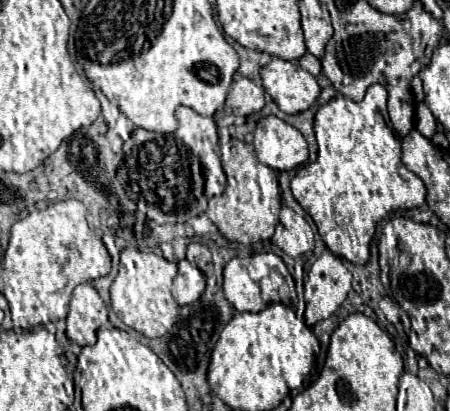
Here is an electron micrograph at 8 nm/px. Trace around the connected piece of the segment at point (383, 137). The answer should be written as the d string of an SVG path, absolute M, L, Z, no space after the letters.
M374 83L368 87L360 103L350 103L348 97L332 97L326 105L316 111L314 133L318 139L318 157L314 163L296 171L292 179L292 195L302 205L304 211L314 219L318 233L322 235L326 247L340 259L354 265L364 265L370 257L370 241L376 223L390 211L420 207L426 197L424 181L404 167L400 161L400 137L392 131L388 123L388 91L384 85Z

